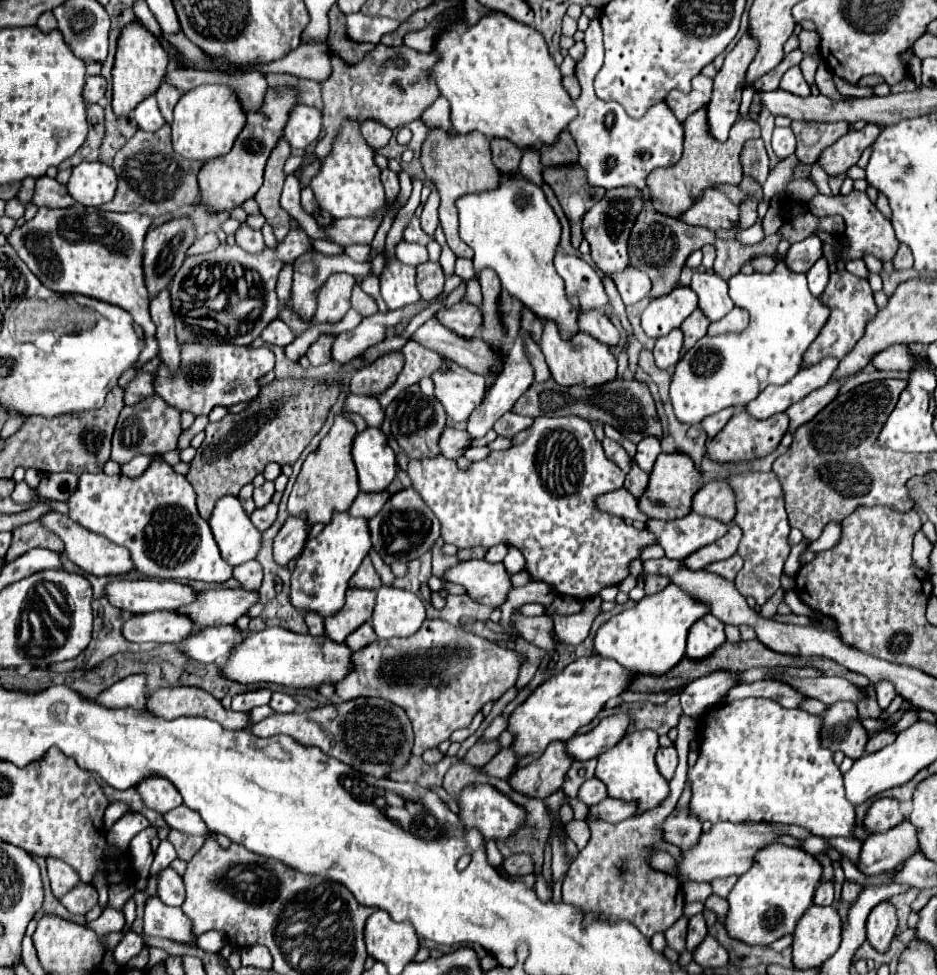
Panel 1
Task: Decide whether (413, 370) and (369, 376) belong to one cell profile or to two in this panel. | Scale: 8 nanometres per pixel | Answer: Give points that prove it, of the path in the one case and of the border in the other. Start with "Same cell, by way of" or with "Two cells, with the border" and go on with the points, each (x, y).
Two cells, with the border (375, 396), (385, 391), (385, 388), (393, 385), (400, 376), (405, 365), (405, 357), (401, 349)

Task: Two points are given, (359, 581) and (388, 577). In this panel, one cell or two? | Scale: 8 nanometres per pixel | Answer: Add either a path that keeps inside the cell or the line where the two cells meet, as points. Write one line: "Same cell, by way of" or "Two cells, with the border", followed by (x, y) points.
Two cells, with the border (368, 556), (371, 558), (375, 571), (378, 573), (379, 577), (381, 578), (381, 581), (383, 581), (383, 586)

